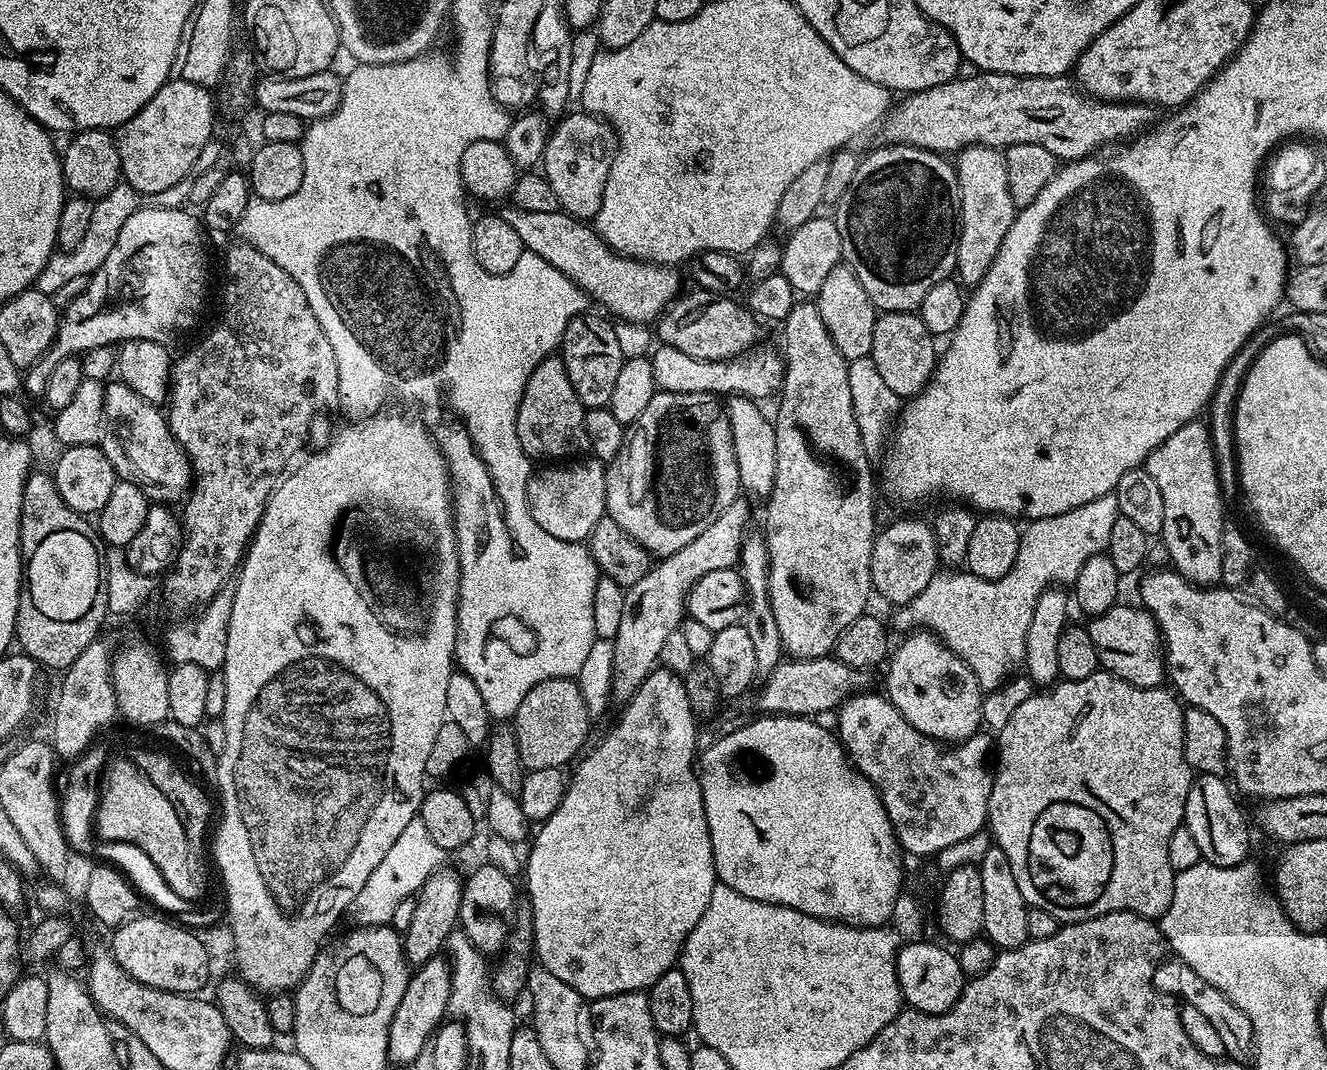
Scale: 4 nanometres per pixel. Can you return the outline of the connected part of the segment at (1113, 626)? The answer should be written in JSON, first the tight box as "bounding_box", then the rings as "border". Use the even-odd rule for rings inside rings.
{"bounding_box":[1086,602,1166,688],"border":[[[1118,602],[1110,610],[1103,612],[1102,615],[1091,617],[1087,621],[1086,627],[1090,639],[1093,640],[1094,646],[1098,650],[1100,668],[1139,688],[1161,687],[1166,680],[1166,665],[1164,662],[1164,642],[1160,628],[1156,624],[1155,618],[1143,607],[1135,606],[1136,608],[1131,608],[1130,605],[1124,603]]]}

